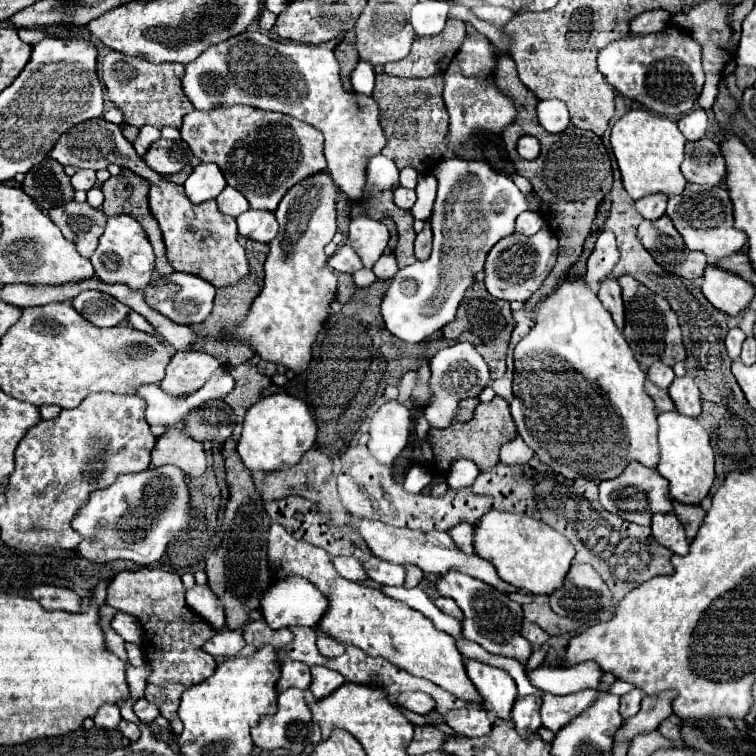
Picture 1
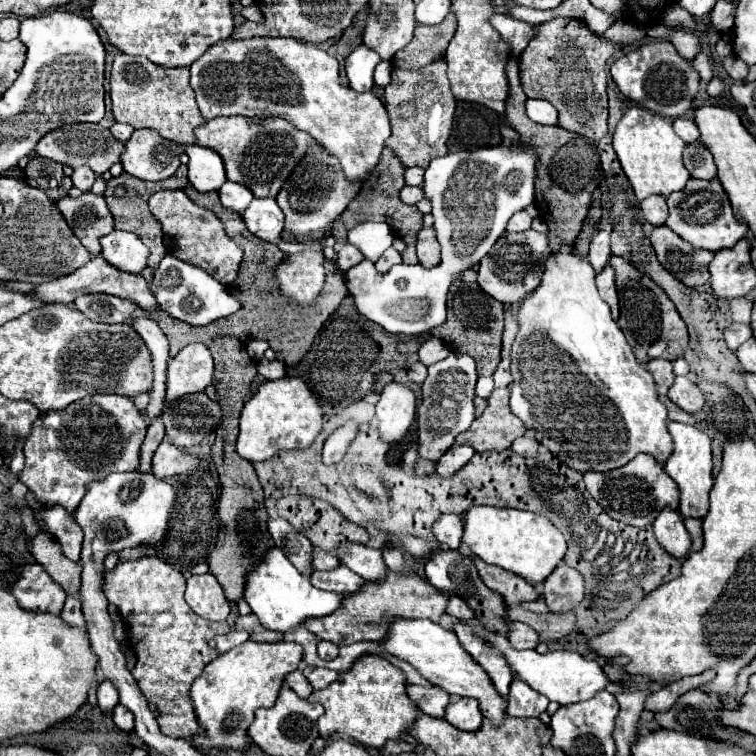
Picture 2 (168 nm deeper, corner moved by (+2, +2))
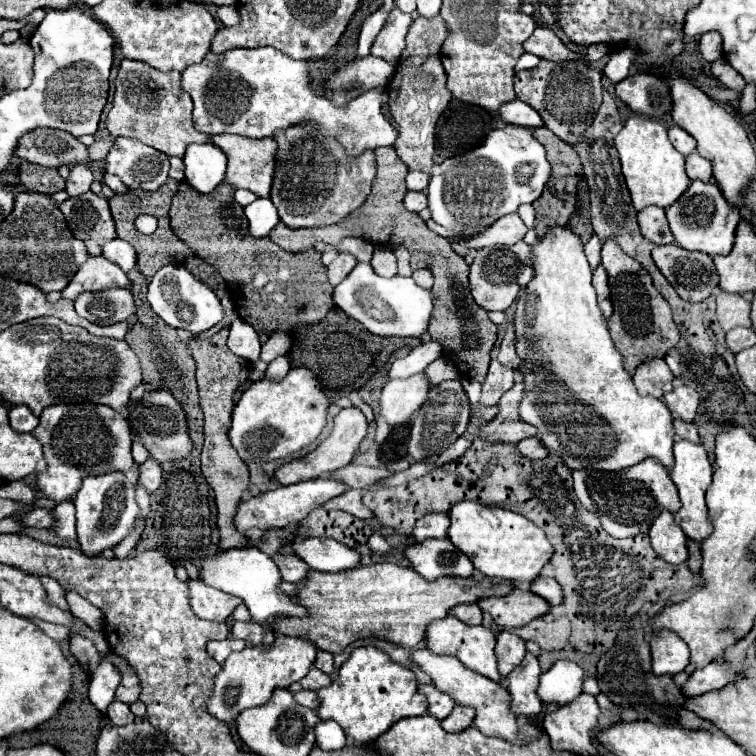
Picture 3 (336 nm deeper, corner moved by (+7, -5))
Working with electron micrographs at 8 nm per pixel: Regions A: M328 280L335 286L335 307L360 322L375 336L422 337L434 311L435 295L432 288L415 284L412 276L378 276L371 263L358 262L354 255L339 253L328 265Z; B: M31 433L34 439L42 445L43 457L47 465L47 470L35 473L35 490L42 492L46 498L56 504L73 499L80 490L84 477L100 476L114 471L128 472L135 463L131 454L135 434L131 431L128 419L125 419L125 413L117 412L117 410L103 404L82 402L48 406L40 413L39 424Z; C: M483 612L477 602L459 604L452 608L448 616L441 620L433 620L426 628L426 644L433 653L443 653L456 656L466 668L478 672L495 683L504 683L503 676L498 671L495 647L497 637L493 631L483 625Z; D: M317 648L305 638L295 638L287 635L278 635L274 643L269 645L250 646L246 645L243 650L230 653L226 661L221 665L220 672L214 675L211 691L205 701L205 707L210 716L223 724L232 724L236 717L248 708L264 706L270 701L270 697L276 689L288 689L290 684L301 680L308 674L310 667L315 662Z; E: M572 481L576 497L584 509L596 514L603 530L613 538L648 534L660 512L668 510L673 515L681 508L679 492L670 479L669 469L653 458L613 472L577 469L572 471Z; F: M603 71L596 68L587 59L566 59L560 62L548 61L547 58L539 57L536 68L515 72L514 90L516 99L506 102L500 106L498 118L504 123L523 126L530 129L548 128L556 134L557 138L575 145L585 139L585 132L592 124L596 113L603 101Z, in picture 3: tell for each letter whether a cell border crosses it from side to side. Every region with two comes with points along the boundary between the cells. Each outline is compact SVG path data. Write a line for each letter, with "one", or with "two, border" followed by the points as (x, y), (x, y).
A: two, border (359, 262), (347, 275), (335, 287)
B: one
C: two, border (449, 615), (454, 615), (463, 623), (469, 625), (480, 625)
D: one
E: one
F: two, border (516, 99), (527, 103), (540, 116), (545, 126)

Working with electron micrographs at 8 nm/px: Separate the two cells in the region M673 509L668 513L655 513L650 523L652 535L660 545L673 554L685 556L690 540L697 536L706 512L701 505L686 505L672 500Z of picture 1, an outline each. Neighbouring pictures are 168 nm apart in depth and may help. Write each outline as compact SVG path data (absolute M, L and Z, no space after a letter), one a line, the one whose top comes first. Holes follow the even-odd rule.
M672 500L672 505L672 513L675 513L676 517L681 520L686 536L693 540L703 524L706 512L701 505L686 505L686 503L674 500Z
M655 513L650 523L652 535L660 545L673 554L685 556L689 551L690 539L675 513Z

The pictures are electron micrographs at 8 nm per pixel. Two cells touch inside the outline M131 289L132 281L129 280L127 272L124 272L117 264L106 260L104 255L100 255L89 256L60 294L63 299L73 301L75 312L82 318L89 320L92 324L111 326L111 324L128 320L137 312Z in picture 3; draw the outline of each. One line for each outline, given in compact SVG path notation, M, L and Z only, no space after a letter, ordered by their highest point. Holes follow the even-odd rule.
M104 255L89 256L60 294L63 299L75 301L84 292L102 292L110 288L131 290L132 281L129 280L127 272L106 260Z
M127 288L84 292L73 304L79 316L100 326L126 321L137 312L133 294Z

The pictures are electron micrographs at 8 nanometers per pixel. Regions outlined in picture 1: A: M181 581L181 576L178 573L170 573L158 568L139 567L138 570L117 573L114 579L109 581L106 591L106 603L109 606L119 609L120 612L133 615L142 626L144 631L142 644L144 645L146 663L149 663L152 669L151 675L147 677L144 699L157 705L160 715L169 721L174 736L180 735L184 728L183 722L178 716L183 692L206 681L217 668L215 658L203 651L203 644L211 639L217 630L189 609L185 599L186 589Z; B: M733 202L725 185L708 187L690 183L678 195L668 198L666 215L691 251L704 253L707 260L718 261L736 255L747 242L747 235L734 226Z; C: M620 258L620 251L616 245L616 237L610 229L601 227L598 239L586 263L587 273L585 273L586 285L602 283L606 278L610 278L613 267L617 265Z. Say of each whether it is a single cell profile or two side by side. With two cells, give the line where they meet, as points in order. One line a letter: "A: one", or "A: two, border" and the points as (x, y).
A: one
B: one
C: one

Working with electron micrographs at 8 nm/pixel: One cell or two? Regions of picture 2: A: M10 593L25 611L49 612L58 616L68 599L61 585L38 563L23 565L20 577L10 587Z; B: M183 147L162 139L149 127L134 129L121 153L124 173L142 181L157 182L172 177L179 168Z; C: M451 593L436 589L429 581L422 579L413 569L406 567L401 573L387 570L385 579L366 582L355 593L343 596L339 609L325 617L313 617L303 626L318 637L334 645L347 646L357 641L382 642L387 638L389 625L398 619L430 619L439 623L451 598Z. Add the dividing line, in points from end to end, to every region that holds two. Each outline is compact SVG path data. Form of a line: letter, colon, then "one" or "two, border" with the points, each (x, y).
A: one
B: one
C: one

